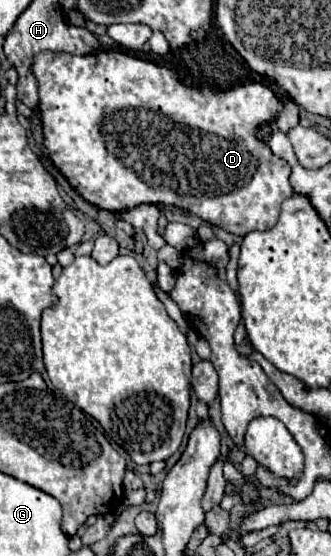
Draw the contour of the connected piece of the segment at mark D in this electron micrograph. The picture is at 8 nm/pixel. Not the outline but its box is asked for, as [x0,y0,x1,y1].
[33,49,293,237]

